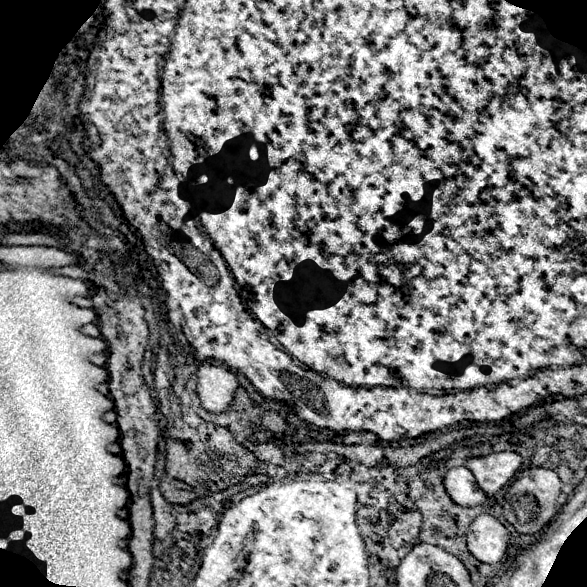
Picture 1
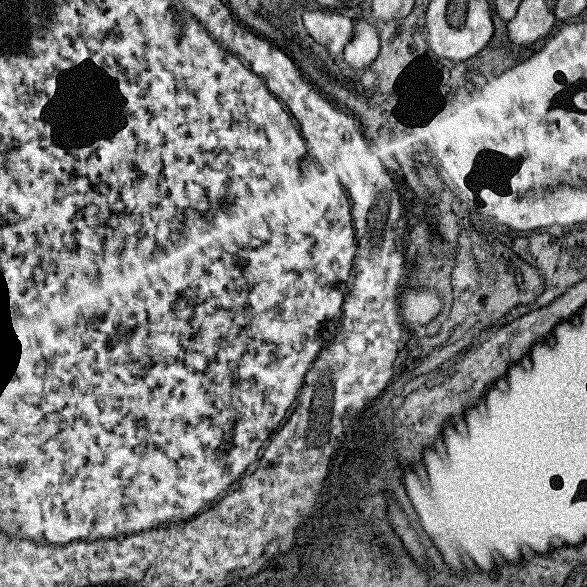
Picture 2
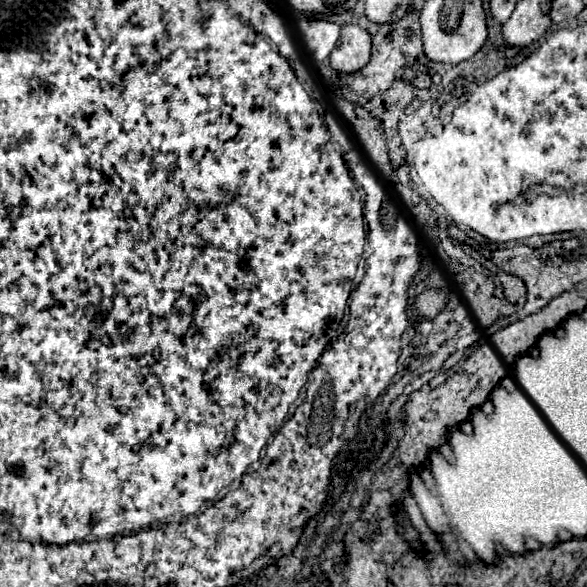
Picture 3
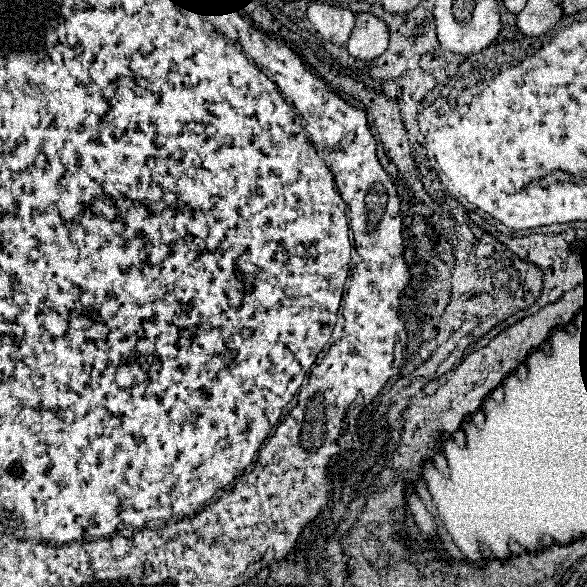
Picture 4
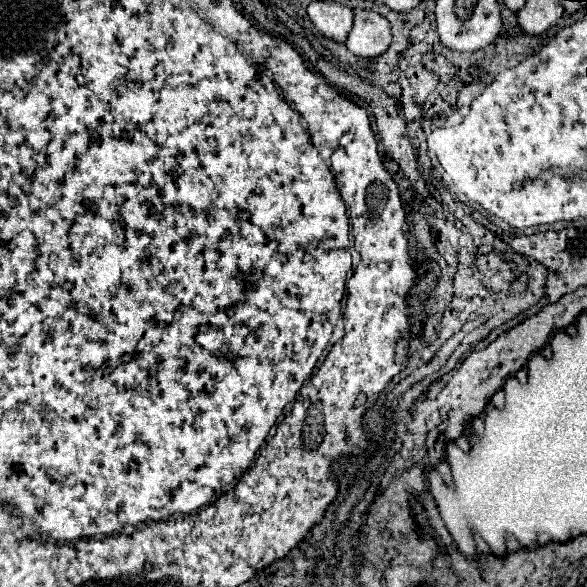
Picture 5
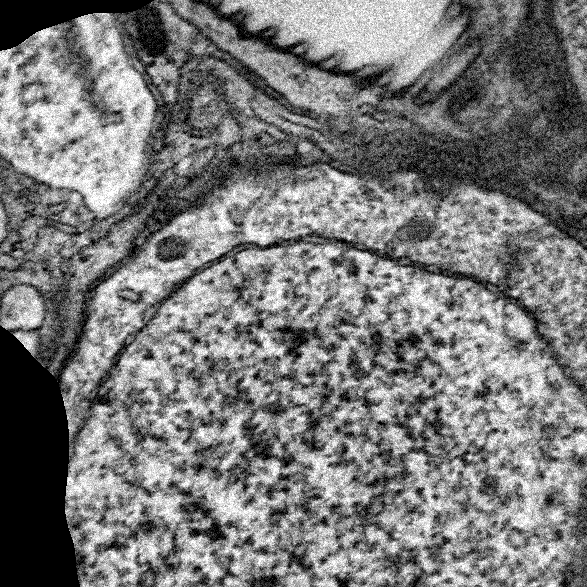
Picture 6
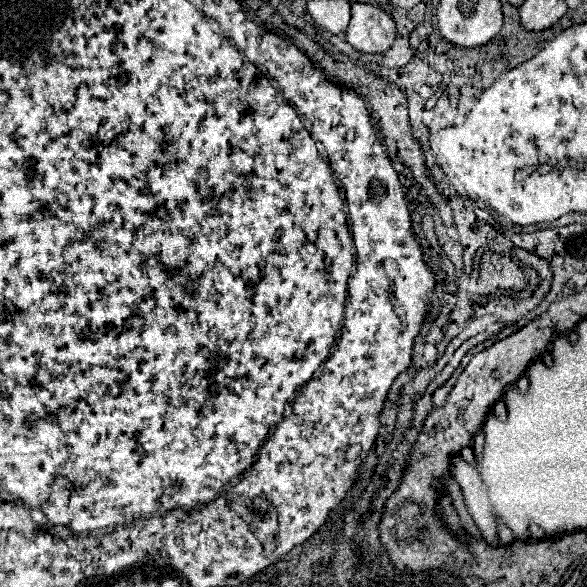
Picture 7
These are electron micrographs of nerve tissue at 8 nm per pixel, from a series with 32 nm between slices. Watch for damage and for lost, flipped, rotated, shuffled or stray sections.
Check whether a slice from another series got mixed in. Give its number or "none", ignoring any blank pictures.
none

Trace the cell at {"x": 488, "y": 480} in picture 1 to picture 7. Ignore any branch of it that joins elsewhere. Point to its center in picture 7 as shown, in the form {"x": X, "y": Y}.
{"x": 333, "y": 15}

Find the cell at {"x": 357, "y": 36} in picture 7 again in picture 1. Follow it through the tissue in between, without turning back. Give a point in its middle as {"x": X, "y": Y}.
{"x": 458, "y": 483}

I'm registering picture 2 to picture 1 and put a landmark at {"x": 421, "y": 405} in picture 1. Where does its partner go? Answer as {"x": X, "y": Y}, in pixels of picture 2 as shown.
{"x": 314, "y": 128}

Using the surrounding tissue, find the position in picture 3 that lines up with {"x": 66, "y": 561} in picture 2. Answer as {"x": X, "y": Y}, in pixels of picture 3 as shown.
{"x": 62, "y": 562}

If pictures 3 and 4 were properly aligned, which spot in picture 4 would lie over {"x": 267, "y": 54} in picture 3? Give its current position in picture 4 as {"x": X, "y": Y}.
{"x": 244, "y": 68}

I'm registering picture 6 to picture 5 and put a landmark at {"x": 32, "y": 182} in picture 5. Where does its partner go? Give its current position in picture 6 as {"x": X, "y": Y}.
{"x": 275, "y": 577}

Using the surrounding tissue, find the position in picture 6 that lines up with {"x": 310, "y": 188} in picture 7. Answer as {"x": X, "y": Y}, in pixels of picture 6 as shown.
{"x": 188, "y": 313}

